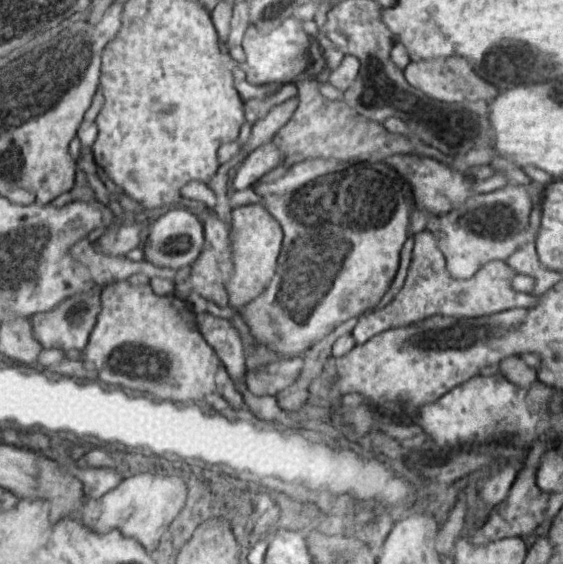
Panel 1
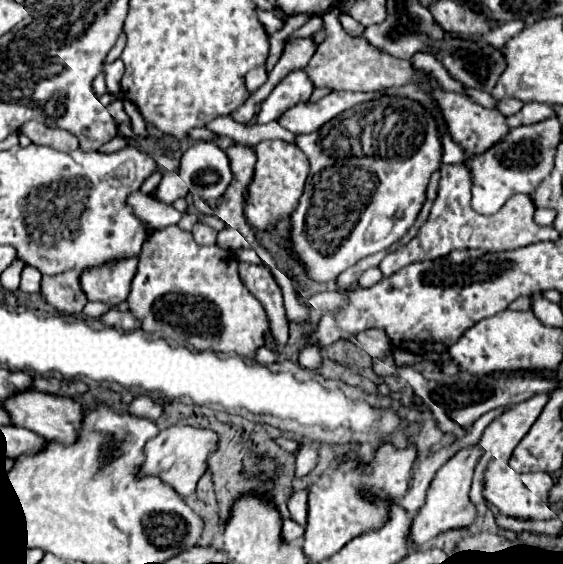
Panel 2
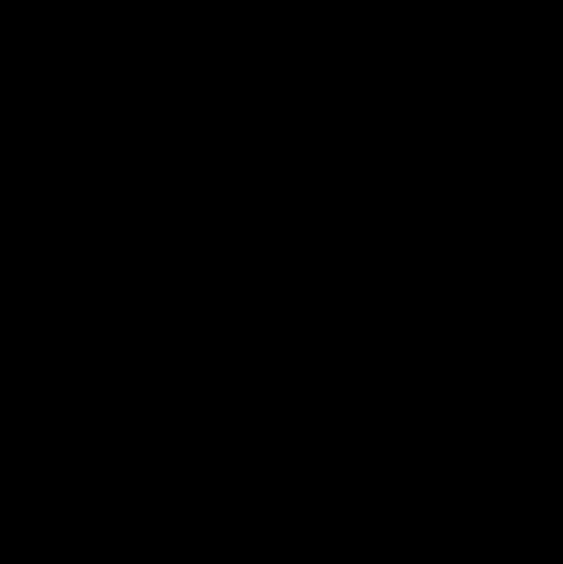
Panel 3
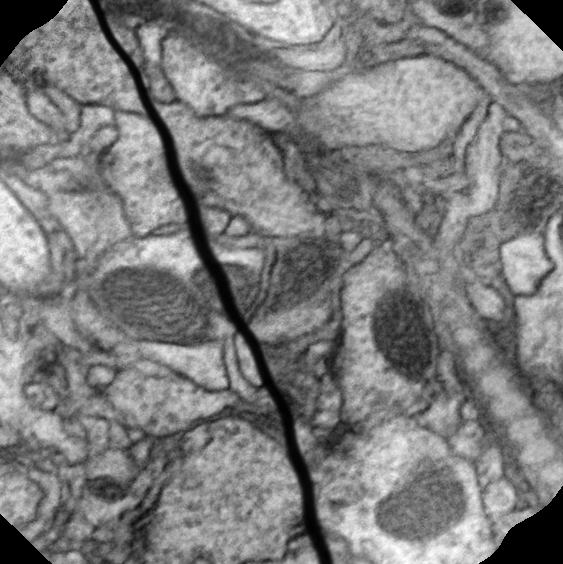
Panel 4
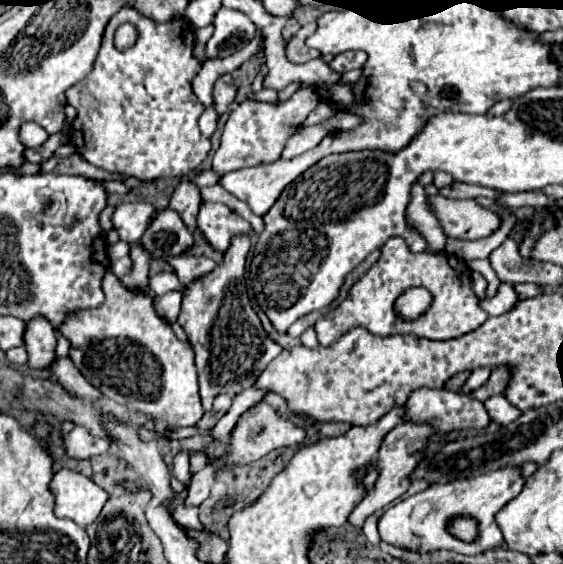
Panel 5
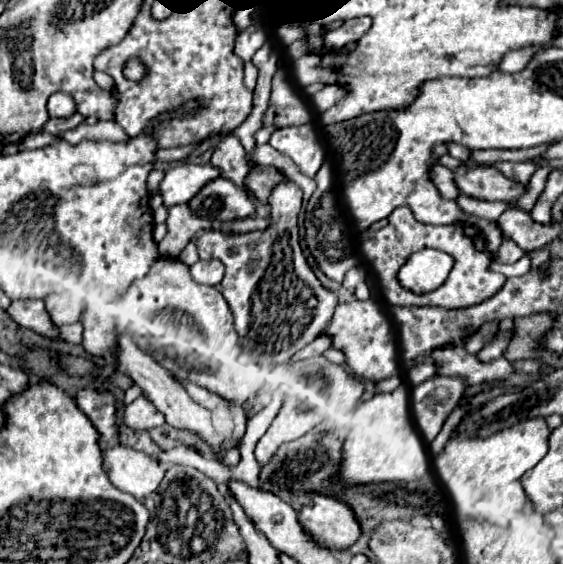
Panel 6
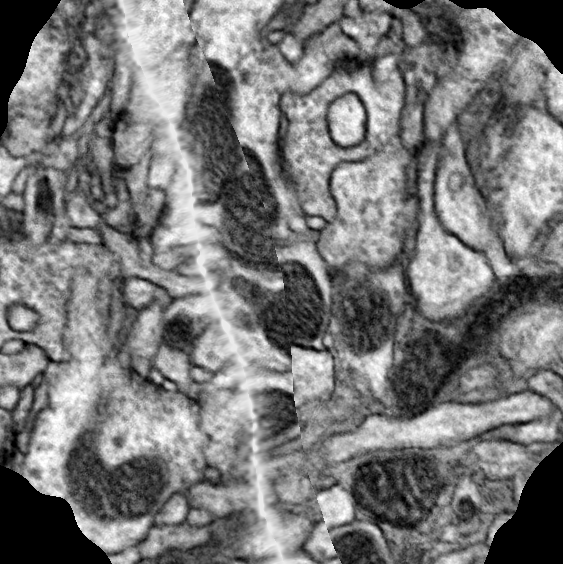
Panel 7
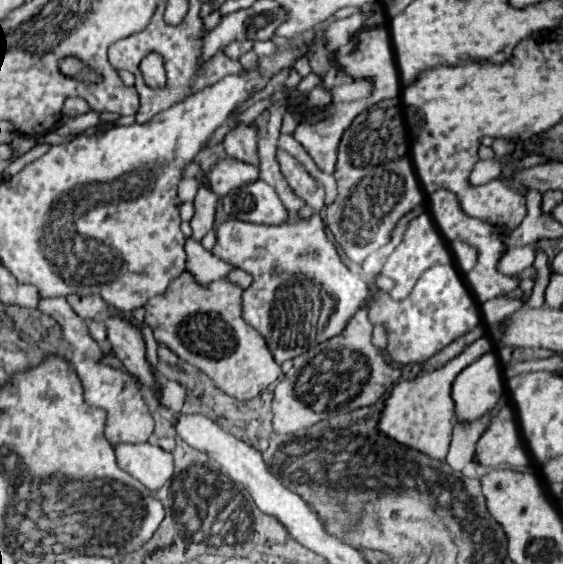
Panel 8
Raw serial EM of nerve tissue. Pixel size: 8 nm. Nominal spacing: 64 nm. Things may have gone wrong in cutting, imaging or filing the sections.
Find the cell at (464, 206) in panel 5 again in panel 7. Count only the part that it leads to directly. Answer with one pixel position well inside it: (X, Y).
(328, 10)

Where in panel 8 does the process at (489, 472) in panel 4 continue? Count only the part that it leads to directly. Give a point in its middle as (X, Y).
(129, 421)

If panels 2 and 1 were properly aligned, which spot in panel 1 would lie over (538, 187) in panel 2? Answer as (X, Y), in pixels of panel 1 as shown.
(511, 253)

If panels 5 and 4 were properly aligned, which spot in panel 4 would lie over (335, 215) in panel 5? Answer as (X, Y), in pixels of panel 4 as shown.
(166, 288)

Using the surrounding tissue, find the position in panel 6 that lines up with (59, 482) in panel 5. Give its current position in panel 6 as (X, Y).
(115, 457)

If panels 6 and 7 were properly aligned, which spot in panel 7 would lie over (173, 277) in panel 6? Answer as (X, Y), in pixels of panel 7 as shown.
(214, 402)

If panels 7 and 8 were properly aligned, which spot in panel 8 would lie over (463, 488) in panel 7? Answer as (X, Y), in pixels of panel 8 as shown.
(246, 561)

